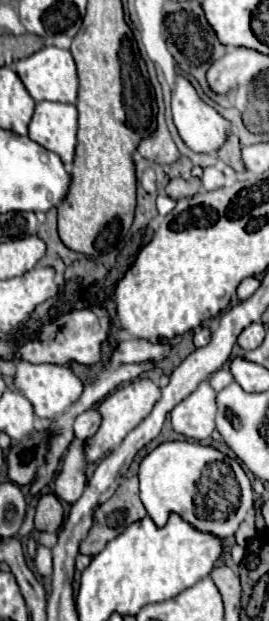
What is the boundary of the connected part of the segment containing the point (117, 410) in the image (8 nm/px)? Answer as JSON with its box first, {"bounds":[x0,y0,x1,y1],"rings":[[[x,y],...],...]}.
{"bounds":[85,378,161,464],"rings":[[[137,378],[127,386],[119,386],[115,392],[111,392],[107,398],[103,398],[97,406],[97,412],[101,414],[101,426],[99,430],[85,440],[85,460],[87,464],[95,464],[97,460],[101,460],[111,448],[119,446],[123,442],[123,438],[145,418],[149,416],[149,412],[153,410],[155,402],[161,398],[161,388],[149,380],[149,378]]]}

